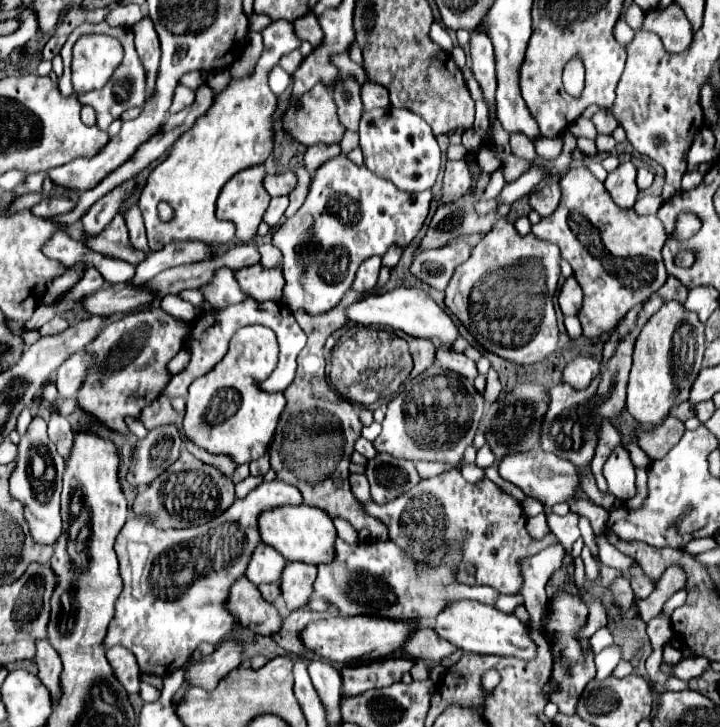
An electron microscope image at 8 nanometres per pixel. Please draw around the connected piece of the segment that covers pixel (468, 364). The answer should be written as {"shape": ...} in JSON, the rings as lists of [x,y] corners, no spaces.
{"shape":[[[439,345],[437,347],[437,361],[443,369],[447,371],[453,371],[453,373],[459,373],[461,377],[469,377],[471,381],[479,375],[477,367],[475,367],[475,361],[465,357],[463,353],[453,353],[451,349]]]}

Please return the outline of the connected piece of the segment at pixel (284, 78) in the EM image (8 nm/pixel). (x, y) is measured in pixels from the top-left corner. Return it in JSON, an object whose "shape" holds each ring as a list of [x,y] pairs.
{"shape":[[[273,67],[273,71],[269,71],[269,89],[275,95],[283,93],[287,89],[289,81],[291,81],[291,75],[287,75],[281,67]]]}

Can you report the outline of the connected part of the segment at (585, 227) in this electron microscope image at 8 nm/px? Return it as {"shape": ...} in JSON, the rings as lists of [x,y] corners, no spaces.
{"shape":[[[571,167],[559,185],[561,205],[549,217],[535,223],[531,231],[555,243],[561,249],[561,257],[573,267],[573,275],[585,293],[581,313],[577,315],[583,337],[597,339],[613,331],[613,325],[629,309],[645,303],[665,283],[667,271],[661,259],[665,231],[657,215],[637,217],[633,209],[617,207],[603,183],[587,167]]]}

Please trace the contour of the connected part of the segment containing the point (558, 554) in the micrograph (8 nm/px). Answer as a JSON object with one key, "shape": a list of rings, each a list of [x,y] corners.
{"shape":[[[557,543],[545,547],[543,553],[523,559],[520,564],[524,582],[519,594],[523,596],[525,606],[528,606],[532,627],[540,632],[547,622],[545,583],[551,573],[563,565],[565,553],[565,547]]]}

